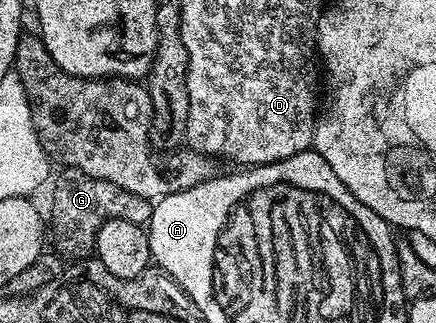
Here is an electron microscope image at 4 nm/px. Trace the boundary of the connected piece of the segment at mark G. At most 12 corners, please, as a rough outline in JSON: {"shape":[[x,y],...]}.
{"shape":[[65,168],[50,233],[65,258],[87,258],[102,223],[147,226],[153,202]]}

